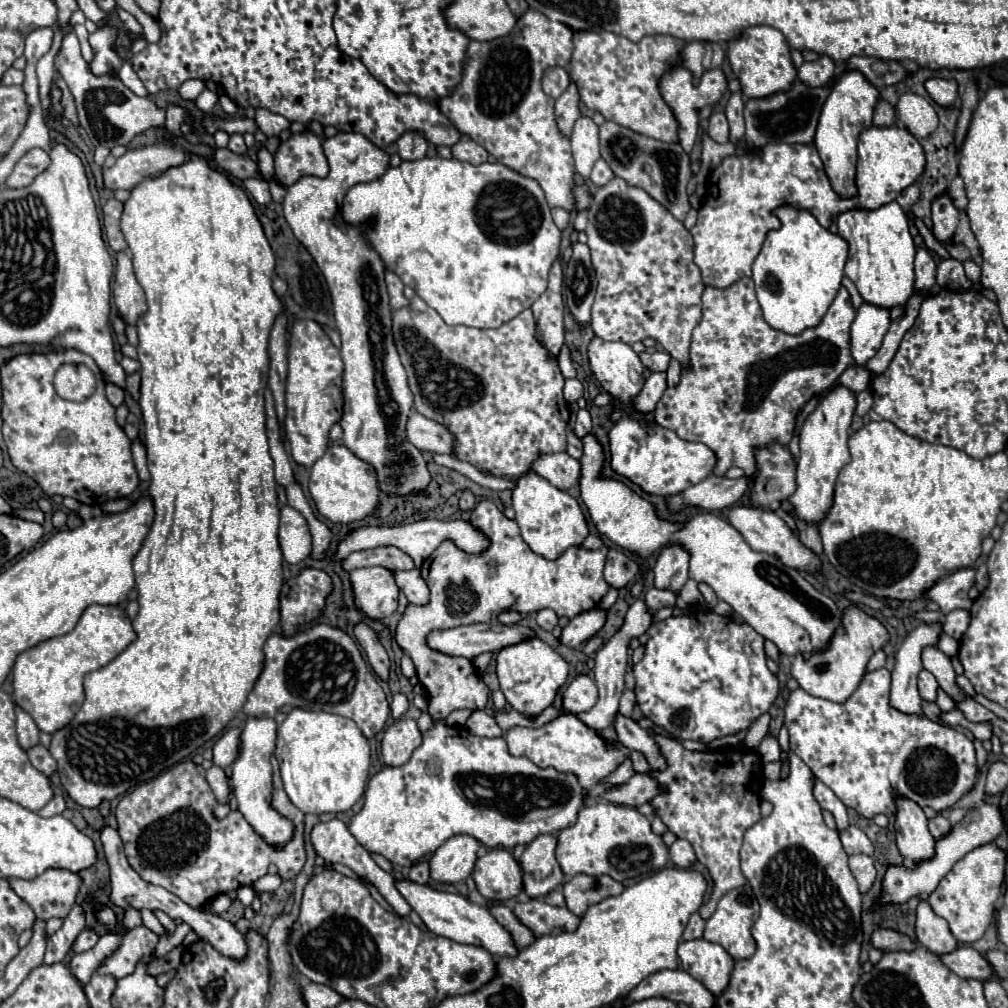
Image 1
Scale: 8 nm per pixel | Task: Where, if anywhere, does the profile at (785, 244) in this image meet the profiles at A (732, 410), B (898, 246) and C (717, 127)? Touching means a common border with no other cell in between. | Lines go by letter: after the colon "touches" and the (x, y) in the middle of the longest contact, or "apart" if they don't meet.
A: touches (782, 330)
B: touches (847, 251)
C: apart

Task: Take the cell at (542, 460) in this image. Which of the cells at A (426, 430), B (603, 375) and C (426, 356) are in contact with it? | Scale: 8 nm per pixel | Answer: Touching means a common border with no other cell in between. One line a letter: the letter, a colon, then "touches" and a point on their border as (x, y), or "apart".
A: apart
B: apart
C: touches (546, 453)

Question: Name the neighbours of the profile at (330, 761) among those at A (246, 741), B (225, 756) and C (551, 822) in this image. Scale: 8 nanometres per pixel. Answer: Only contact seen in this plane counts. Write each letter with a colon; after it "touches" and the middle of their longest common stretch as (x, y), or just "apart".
A: touches (276, 740)
B: apart
C: touches (366, 784)

